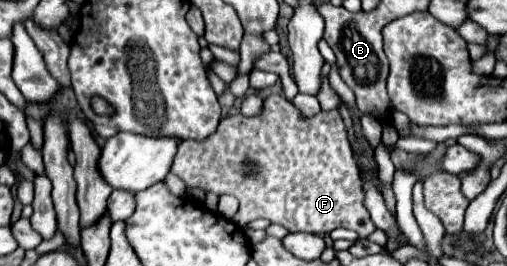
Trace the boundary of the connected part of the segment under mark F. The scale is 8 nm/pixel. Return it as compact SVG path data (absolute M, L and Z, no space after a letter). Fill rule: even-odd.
M271 95L265 99L259 115L227 115L221 119L217 133L207 137L207 141L181 141L171 165L171 173L183 179L189 189L201 189L203 193L213 191L217 197L237 197L239 209L229 221L237 223L239 227L245 227L253 219L269 219L289 231L305 233L331 233L337 227L345 227L357 231L359 237L369 237L377 229L365 207L363 181L357 175L357 167L351 157L351 143L347 139L347 129L339 109L305 117L283 95Z

